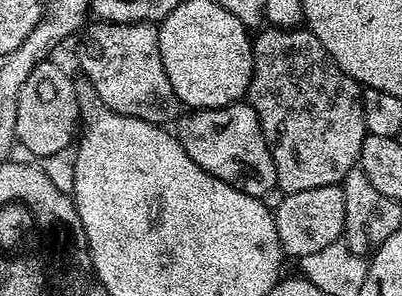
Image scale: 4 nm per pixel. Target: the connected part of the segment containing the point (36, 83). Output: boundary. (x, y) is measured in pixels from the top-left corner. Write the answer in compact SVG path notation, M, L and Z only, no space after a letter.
M45 60L31 71L20 87L16 109L16 140L37 157L53 156L68 150L74 142L81 119L74 78L70 78L63 68L53 62Z

